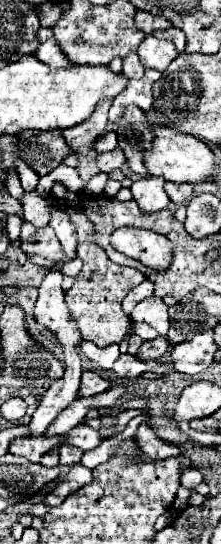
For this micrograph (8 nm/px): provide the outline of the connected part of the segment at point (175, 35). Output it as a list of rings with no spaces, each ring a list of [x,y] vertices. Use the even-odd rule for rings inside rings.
[[[174,26],[168,28],[168,30],[156,30],[154,36],[156,36],[156,38],[162,38],[162,40],[170,40],[170,42],[174,42],[174,46],[176,46],[178,52],[184,50],[184,44],[186,44],[184,32],[178,30],[178,28],[174,28]]]

